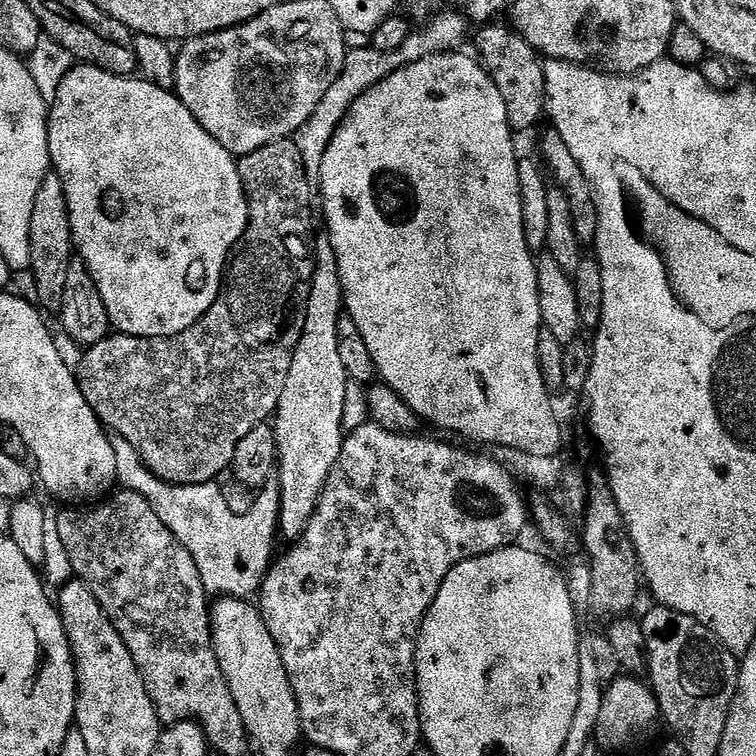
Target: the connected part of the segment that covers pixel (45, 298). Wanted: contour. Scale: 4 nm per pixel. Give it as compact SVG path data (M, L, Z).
M49 172L39 187L34 200L34 211L30 222L31 273L34 274L34 290L37 303L45 310L58 312L63 306L66 276L74 259L72 227L70 226L65 187L55 172Z

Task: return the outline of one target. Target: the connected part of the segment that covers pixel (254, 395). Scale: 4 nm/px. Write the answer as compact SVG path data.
M289 138L286 140L275 140L270 142L266 146L262 146L258 150L254 150L250 154L239 157L238 163L240 165L240 177L244 183L244 196L248 200L248 225L246 230L242 234L242 238L236 243L235 248L232 250L232 255L226 265L226 271L222 281L223 290L218 294L216 301L210 306L210 310L206 310L206 314L198 322L194 322L194 326L190 326L186 330L182 330L178 334L173 336L163 336L162 338L138 338L137 336L125 336L123 334L109 334L104 340L99 341L96 345L89 347L84 357L80 360L80 368L75 369L76 379L80 381L80 389L82 394L86 398L88 405L94 410L94 414L99 418L101 424L109 433L121 436L130 442L131 446L134 446L135 450L142 458L142 462L149 468L158 479L165 480L170 484L211 484L220 476L223 472L227 473L232 466L232 459L234 458L234 452L238 447L238 442L242 441L242 438L246 437L246 434L250 433L259 424L265 423L275 413L278 402L282 398L282 390L286 386L286 374L290 370L290 362L294 358L294 350L298 346L298 342L302 338L302 330L304 329L304 319L306 318L306 306L308 305L308 299L310 298L310 286L312 285L312 270L314 267L314 252L313 249L308 249L308 231L312 228L312 196L314 200L314 188L313 185L308 183L308 175L306 174L306 166L302 162L302 154L298 150L295 139Z

